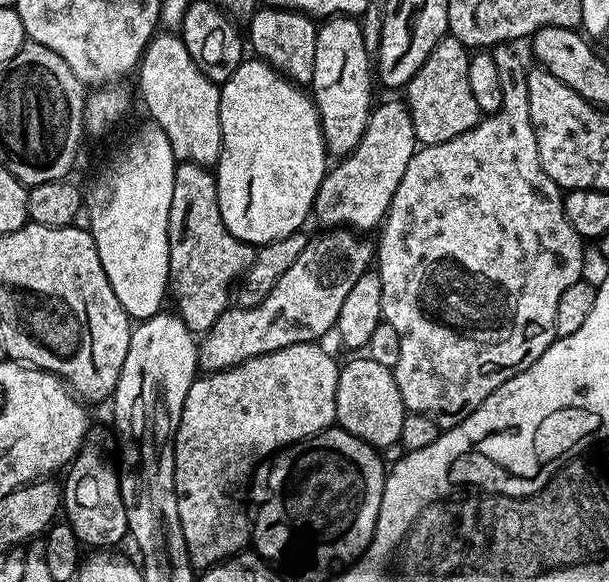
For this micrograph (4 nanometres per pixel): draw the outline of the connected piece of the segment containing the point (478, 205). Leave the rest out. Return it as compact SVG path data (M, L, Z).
M499 44L492 50L502 93L498 111L492 116L483 117L471 130L452 140L415 149L412 160L408 160L408 168L404 168L404 180L400 180L400 188L396 188L390 201L390 210L380 227L382 235L378 238L378 246L376 242L376 273L380 276L382 320L392 324L392 328L396 328L396 336L400 336L400 358L392 367L400 396L409 413L430 417L442 428L463 422L473 410L484 404L484 400L488 400L488 396L492 396L492 392L496 392L496 388L500 388L500 384L512 380L512 376L524 372L536 364L540 356L544 356L556 337L556 304L560 304L560 295L570 285L579 282L582 276L584 240L574 231L564 212L563 191L540 164L536 132L528 112L528 66L522 63L521 56L510 46L513 45Z

